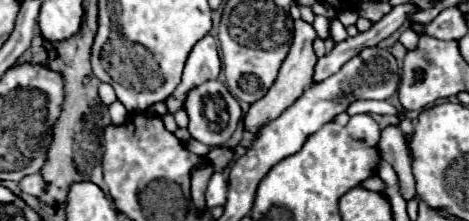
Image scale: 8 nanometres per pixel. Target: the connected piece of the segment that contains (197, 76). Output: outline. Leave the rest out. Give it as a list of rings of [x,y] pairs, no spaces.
[[[206,34],[192,48],[192,52],[188,56],[188,62],[184,66],[184,76],[182,76],[180,86],[166,100],[168,114],[176,114],[178,110],[182,110],[184,108],[184,96],[188,96],[188,92],[192,88],[196,88],[196,84],[216,80],[220,70],[222,70],[222,62],[220,62],[220,56],[218,56],[218,44],[210,34]]]

